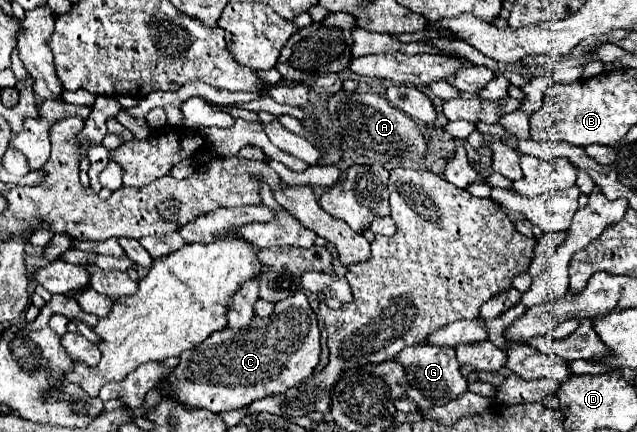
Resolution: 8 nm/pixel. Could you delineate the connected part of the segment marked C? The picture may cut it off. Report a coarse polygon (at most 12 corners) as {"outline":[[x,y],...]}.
{"outline":[[308,297],[276,303],[180,355],[164,389],[188,409],[242,409],[312,375]]}

